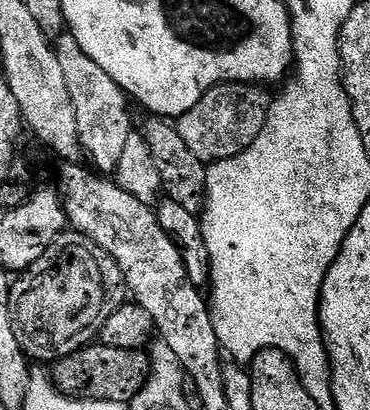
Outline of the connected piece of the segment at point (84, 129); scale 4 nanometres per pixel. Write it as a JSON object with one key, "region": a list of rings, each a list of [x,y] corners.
{"region":[[[72,35],[55,37],[54,47],[58,62],[62,65],[62,75],[66,78],[66,90],[70,90],[70,102],[74,104],[74,122],[78,124],[83,155],[86,160],[88,156],[87,163],[97,173],[115,173],[126,138],[134,131],[132,118],[128,114],[129,97],[120,89],[118,82],[114,82],[114,78],[110,78],[110,74],[106,74],[106,70],[102,70],[102,66],[98,66],[98,62],[94,62],[82,46],[78,46]]]}

